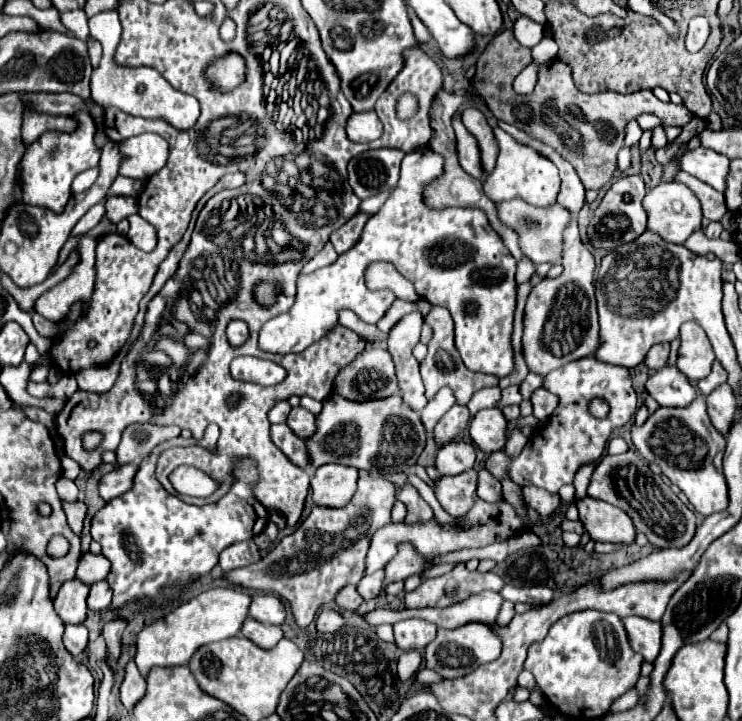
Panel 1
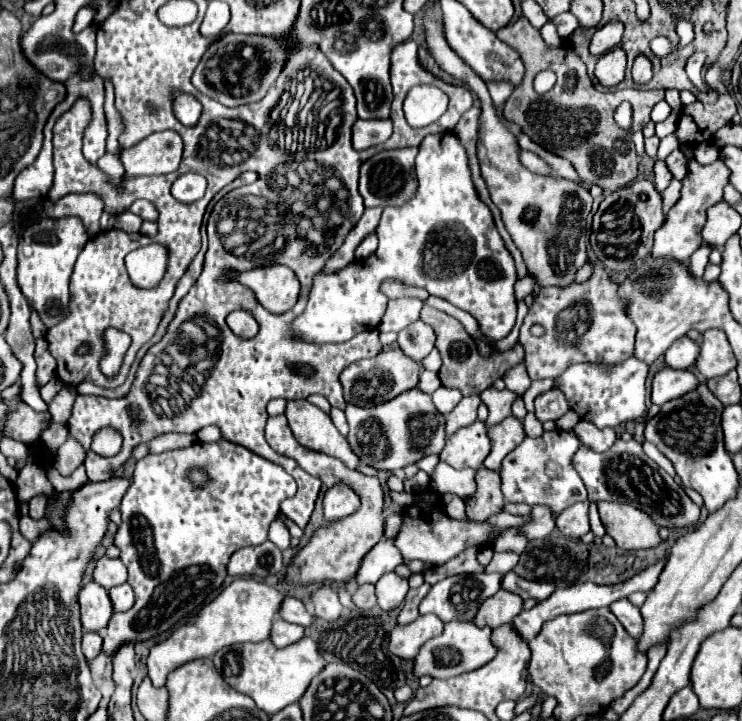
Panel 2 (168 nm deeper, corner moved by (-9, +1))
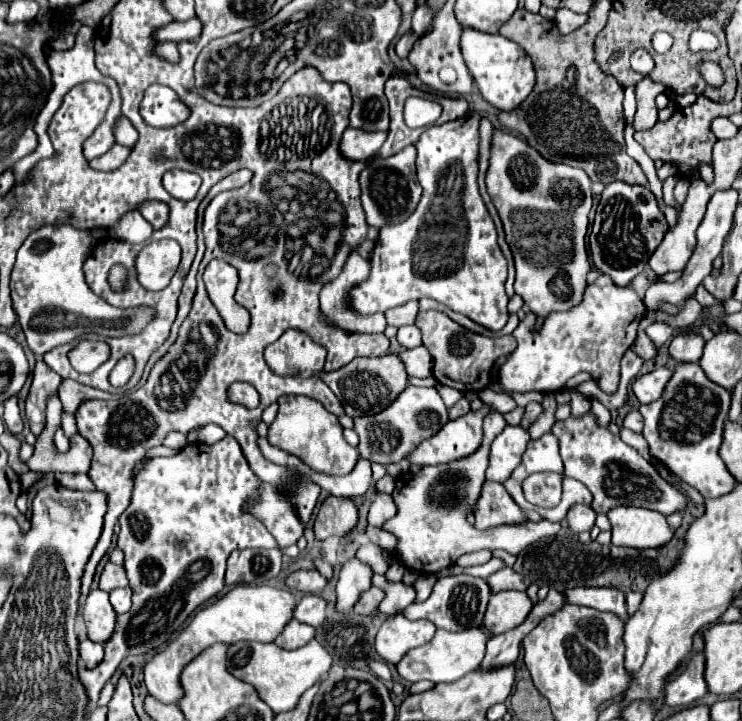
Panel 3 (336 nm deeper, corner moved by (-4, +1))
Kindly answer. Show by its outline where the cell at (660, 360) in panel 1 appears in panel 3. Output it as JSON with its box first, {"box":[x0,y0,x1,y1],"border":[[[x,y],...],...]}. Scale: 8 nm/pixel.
{"box":[669,334,705,362],"border":[[[679,334],[669,346],[669,354],[677,362],[699,362],[705,340],[699,334]]]}

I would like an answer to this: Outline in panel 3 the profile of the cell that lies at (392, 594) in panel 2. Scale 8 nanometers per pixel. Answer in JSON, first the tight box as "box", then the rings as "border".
{"box":[371,573,415,616],"border":[[[377,573],[373,575],[371,584],[383,588],[383,592],[385,592],[385,598],[383,598],[383,602],[379,604],[379,612],[385,614],[385,616],[399,614],[399,612],[403,612],[409,604],[415,602],[415,590],[413,590],[413,586],[407,586],[407,584],[403,584],[403,582],[389,584],[389,582],[385,580],[385,576]]]}

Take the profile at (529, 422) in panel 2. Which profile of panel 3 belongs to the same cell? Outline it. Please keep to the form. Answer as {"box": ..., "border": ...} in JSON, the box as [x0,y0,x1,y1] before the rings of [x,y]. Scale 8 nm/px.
{"box":[529,408,555,440],"border":[[[545,408],[543,414],[537,418],[537,422],[529,428],[529,436],[535,440],[535,438],[541,438],[543,434],[547,434],[551,430],[551,426],[555,424],[555,410],[553,408]]]}

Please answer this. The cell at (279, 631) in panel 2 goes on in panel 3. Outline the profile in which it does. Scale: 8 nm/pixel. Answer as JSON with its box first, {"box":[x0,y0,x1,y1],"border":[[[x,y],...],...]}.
{"box":[275,620,315,650],"border":[[[291,620],[291,624],[287,624],[285,632],[277,636],[275,644],[279,648],[285,648],[285,650],[295,650],[295,648],[301,648],[305,646],[307,642],[311,642],[315,638],[315,628],[309,626],[309,624],[303,624],[299,620]]]}

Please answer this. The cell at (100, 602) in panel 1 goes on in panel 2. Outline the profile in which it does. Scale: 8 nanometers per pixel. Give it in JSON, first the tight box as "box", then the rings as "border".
{"box":[108,584,134,612],"border":[[[128,584],[114,586],[114,588],[108,590],[108,594],[110,594],[112,606],[114,606],[116,612],[124,612],[134,604],[134,592],[132,592],[132,588]]]}

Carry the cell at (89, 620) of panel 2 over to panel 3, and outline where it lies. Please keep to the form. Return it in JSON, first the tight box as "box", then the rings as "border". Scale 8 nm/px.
{"box":[83,590,117,644],"border":[[[91,590],[83,606],[83,622],[89,638],[97,644],[105,644],[115,632],[115,620],[117,614],[111,608],[109,594],[103,590]]]}

